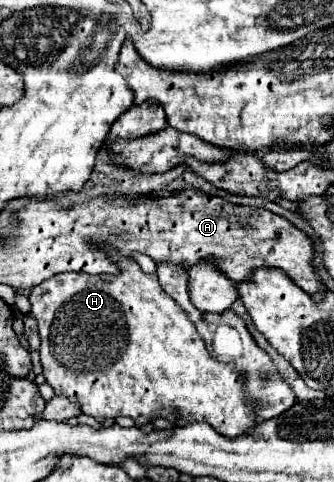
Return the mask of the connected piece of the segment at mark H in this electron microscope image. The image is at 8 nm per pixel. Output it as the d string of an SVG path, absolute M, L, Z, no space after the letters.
M109 247L107 251L119 265L119 275L61 273L31 289L29 301L41 335L43 375L55 393L77 401L81 413L91 415L99 423L123 415L131 417L137 425L145 425L163 417L173 425L205 421L229 439L253 433L259 417L255 405L247 399L243 375L237 373L235 365L219 363L211 357L197 327L161 289L157 275L145 275L133 259L123 259Z

